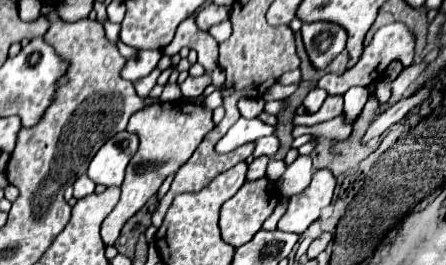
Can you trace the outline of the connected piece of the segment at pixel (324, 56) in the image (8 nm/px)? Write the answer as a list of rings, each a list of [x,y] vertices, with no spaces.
[[[312,22],[312,24],[302,24],[302,28],[300,32],[304,34],[304,46],[310,64],[316,70],[324,70],[346,46],[346,32],[336,24]]]

